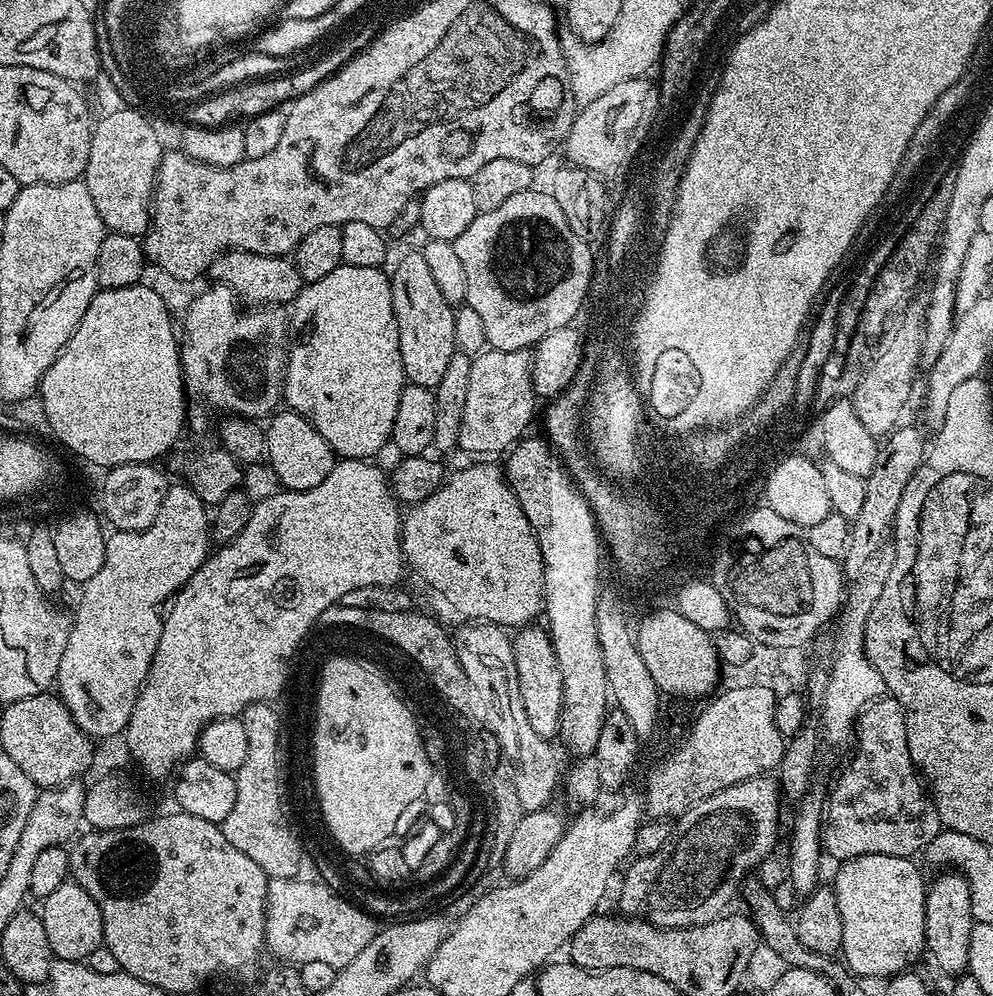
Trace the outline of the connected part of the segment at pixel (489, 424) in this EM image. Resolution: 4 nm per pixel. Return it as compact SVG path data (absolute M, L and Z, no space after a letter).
M522 348L505 352L487 351L480 357L477 355L472 362L466 406L462 409L462 430L458 434L461 452L499 454L511 449L529 431L528 423L538 403L532 385L532 352Z

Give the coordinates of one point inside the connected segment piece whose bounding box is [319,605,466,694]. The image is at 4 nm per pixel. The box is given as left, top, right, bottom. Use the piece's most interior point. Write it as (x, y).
(421, 635)

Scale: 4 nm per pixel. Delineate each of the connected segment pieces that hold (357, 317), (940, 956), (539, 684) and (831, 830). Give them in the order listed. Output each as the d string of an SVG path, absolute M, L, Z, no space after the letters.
M341 263L339 268L333 270L330 274L326 274L326 278L318 278L311 282L305 283L300 289L296 299L291 301L291 315L294 317L294 324L300 327L300 341L293 343L286 352L286 367L284 370L284 387L282 389L282 400L291 411L302 414L302 418L306 418L306 422L310 422L314 426L314 430L318 430L318 434L322 434L322 438L326 438L326 442L331 446L333 453L337 457L346 460L368 460L376 458L380 451L392 439L392 427L394 426L394 414L398 414L398 398L402 394L405 386L404 371L402 370L402 354L398 346L398 326L396 325L396 315L394 314L394 306L392 305L392 282L387 275L383 276L380 268L367 268L366 266L350 266Z
M944 870L936 881L927 885L924 893L924 946L927 955L936 959L936 964L949 978L956 978L967 969L970 962L970 934L972 933L972 899L968 879L955 870Z
M524 626L512 636L514 662L518 666L518 690L522 694L522 706L526 706L526 718L530 718L530 726L534 734L543 740L551 741L560 730L560 715L562 714L562 670L558 670L558 658L554 654L552 637L543 627Z
M887 694L875 700L874 703L868 705L863 712L860 713L860 719L856 721L856 731L854 733L854 745L856 744L856 753L852 756L852 761L844 768L844 773L836 780L836 785L832 788L832 793L827 793L826 807L824 810L824 826L822 829L822 848L825 853L828 852L836 859L836 862L845 860L853 860L862 854L890 854L891 856L907 856L915 857L915 852L923 853L927 849L930 842L934 842L934 838L942 830L940 823L940 815L936 809L936 805L930 795L929 789L926 787L925 781L922 779L915 762L910 758L910 746L906 742L906 718L902 706Z

